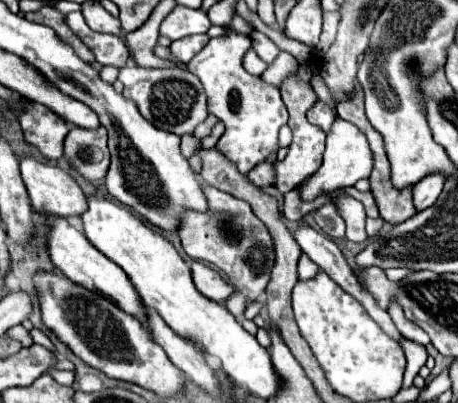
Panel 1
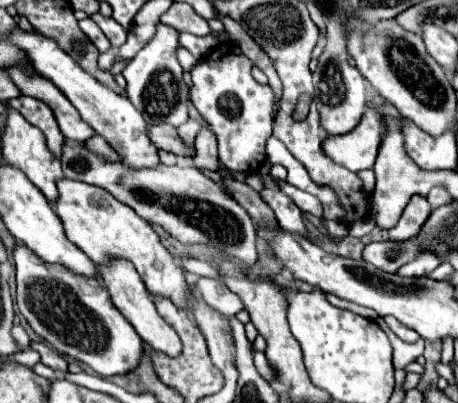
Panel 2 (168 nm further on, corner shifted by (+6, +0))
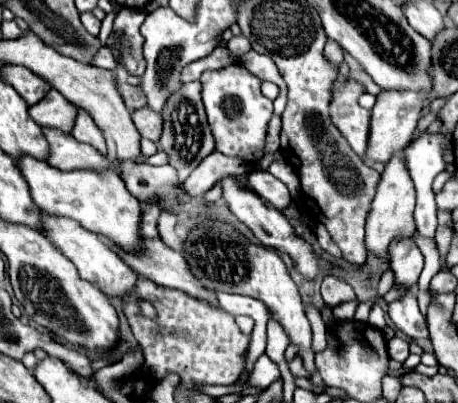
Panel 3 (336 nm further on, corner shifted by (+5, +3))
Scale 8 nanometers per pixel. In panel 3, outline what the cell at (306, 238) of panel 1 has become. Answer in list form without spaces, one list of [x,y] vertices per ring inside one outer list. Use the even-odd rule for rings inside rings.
[[[253,171],[249,175],[249,187],[263,199],[267,199],[275,209],[285,211],[291,203],[293,197],[285,183],[281,183],[277,177],[273,177],[269,171]]]

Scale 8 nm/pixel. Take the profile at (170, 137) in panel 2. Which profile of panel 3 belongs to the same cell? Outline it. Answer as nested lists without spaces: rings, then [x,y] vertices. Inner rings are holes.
[[[143,107],[131,113],[133,123],[137,127],[137,131],[141,133],[141,137],[151,139],[153,143],[157,143],[161,139],[161,129],[163,129],[163,117],[159,113],[153,113],[151,109]]]

